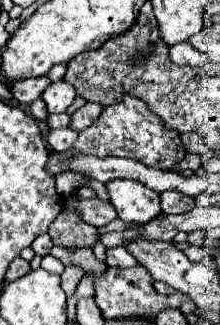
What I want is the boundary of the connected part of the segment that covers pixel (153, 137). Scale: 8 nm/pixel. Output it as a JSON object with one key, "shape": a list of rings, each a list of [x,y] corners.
{"shape":[[[126,95],[120,103],[104,107],[100,117],[90,127],[86,127],[84,131],[78,133],[78,139],[74,141],[74,145],[68,151],[52,153],[48,157],[44,169],[52,177],[56,177],[60,173],[66,173],[66,171],[72,171],[72,169],[68,169],[66,161],[70,157],[74,157],[74,155],[126,157],[126,159],[140,161],[140,163],[144,163],[148,167],[168,171],[168,169],[172,169],[176,163],[180,163],[184,159],[186,151],[184,151],[184,143],[182,143],[178,131],[164,127],[164,121],[156,113],[152,113],[150,107],[144,101],[140,101],[138,97]]]}

